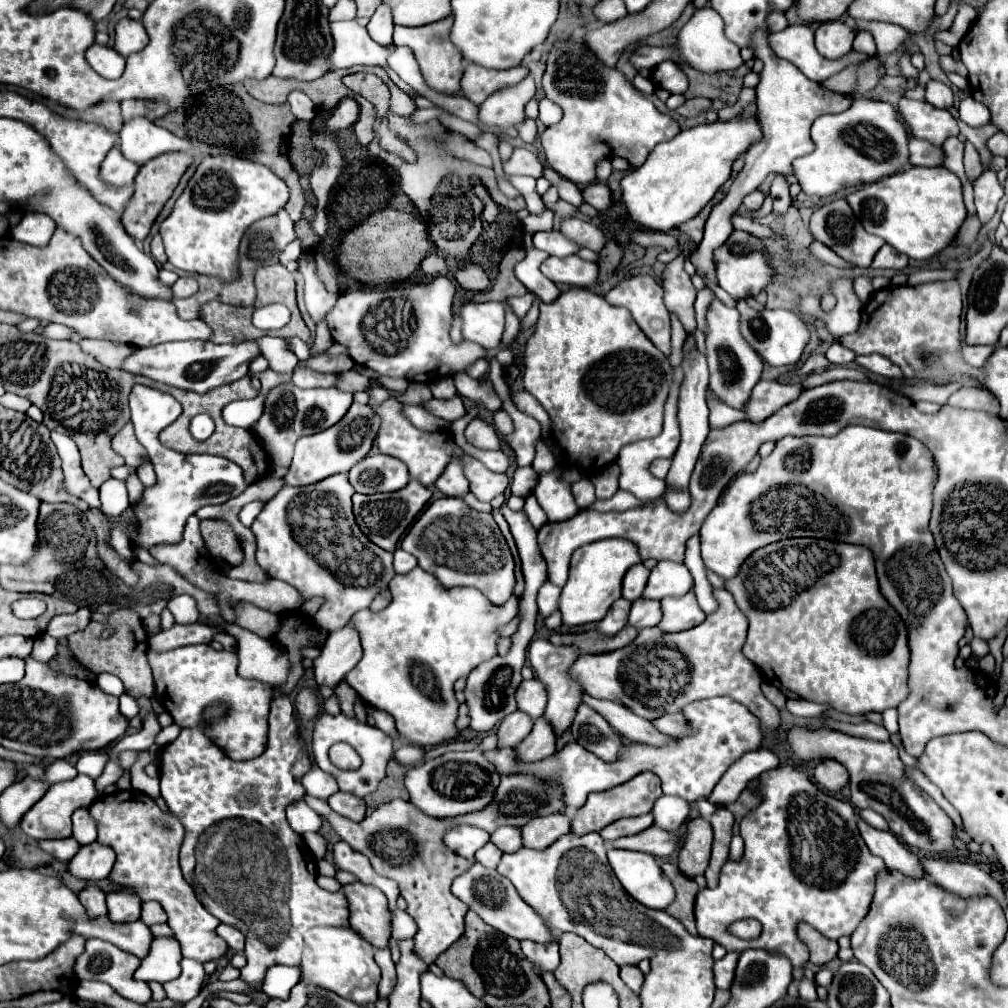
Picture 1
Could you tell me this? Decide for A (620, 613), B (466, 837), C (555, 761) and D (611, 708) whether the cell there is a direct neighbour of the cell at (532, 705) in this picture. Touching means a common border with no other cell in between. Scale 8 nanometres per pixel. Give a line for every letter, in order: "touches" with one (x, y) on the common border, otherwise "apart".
A: apart
B: apart
C: apart
D: apart

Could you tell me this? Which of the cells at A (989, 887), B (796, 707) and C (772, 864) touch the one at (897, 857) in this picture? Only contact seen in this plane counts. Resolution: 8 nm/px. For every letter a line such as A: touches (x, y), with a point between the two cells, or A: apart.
A: touches (921, 865)
B: apart
C: touches (867, 845)

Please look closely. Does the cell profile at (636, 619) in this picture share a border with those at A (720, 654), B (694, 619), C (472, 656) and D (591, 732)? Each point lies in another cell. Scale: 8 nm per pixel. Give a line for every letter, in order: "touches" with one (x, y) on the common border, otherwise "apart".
A: touches (648, 626)
B: touches (661, 611)
C: apart
D: apart

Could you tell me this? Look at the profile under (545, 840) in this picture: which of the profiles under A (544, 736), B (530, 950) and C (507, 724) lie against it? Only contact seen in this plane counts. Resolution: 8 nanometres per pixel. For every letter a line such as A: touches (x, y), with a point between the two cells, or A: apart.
A: apart
B: apart
C: apart

